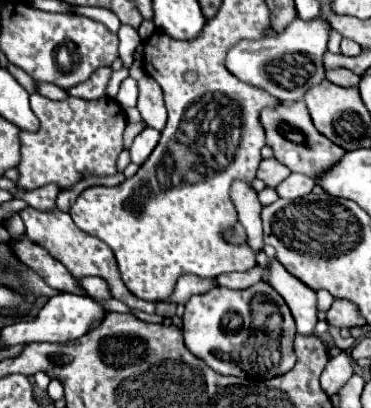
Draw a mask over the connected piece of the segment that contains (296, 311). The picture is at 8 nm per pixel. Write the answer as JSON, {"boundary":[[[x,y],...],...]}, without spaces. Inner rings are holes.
{"boundary":[[[264,250],[256,254],[256,263],[262,268],[270,268],[270,272],[264,274],[264,280],[286,300],[286,304],[292,310],[292,316],[296,320],[298,332],[304,336],[312,336],[314,328],[318,324],[318,306],[316,306],[316,290],[308,288],[306,284],[300,284],[288,270],[278,262],[266,256]]]}

